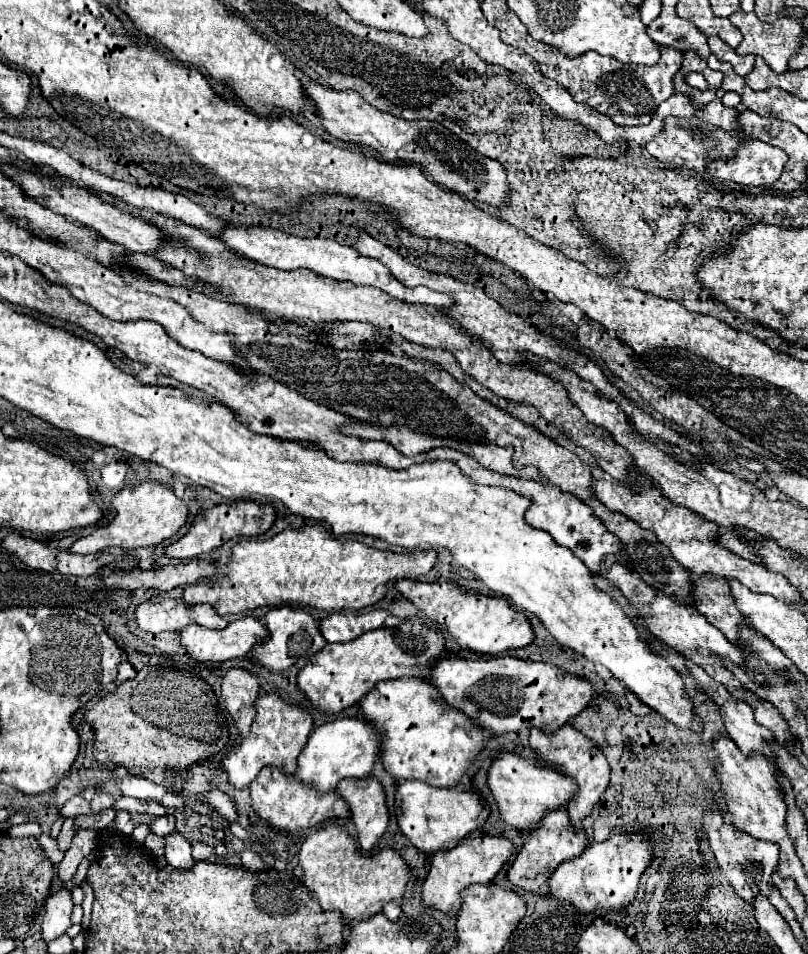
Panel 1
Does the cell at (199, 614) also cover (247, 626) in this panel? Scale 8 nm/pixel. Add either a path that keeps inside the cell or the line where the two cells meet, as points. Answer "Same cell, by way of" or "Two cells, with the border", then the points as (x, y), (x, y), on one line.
Two cells, with the border (182, 629), (191, 624), (201, 625), (202, 627), (206, 627), (207, 629), (224, 629), (224, 627), (228, 626), (230, 620)

